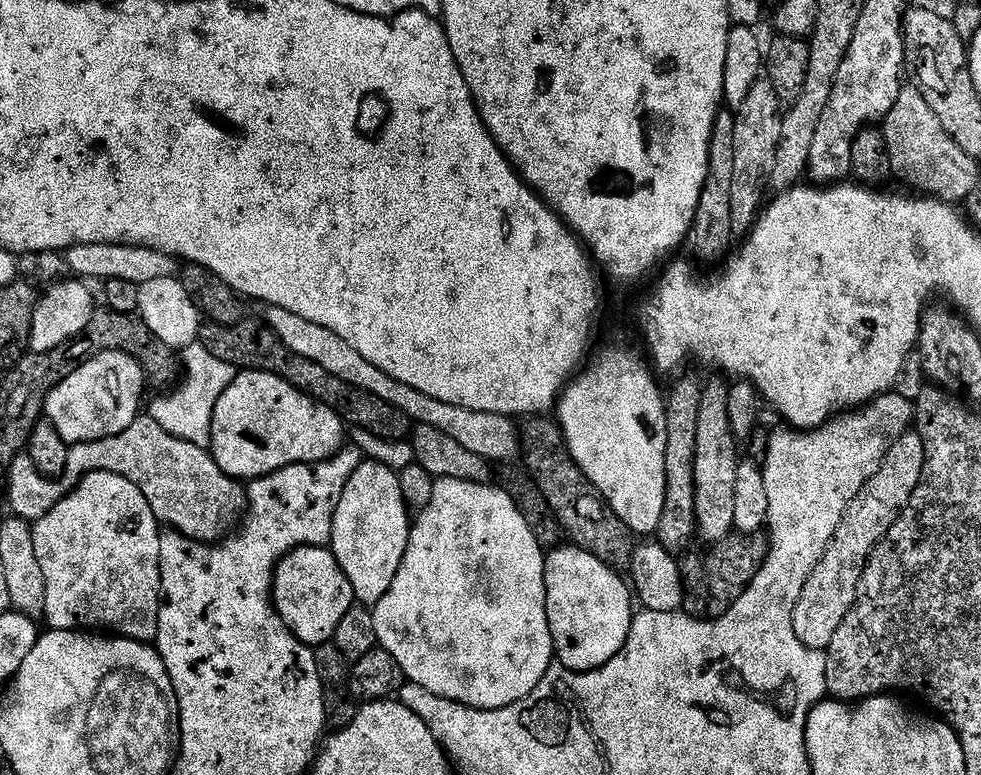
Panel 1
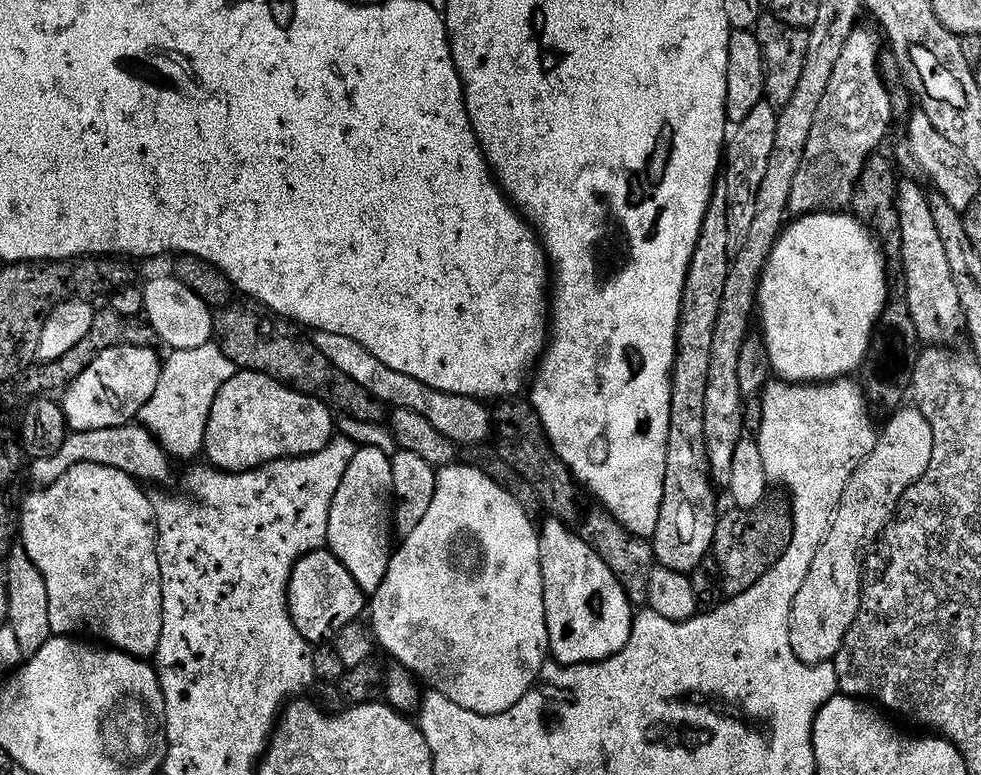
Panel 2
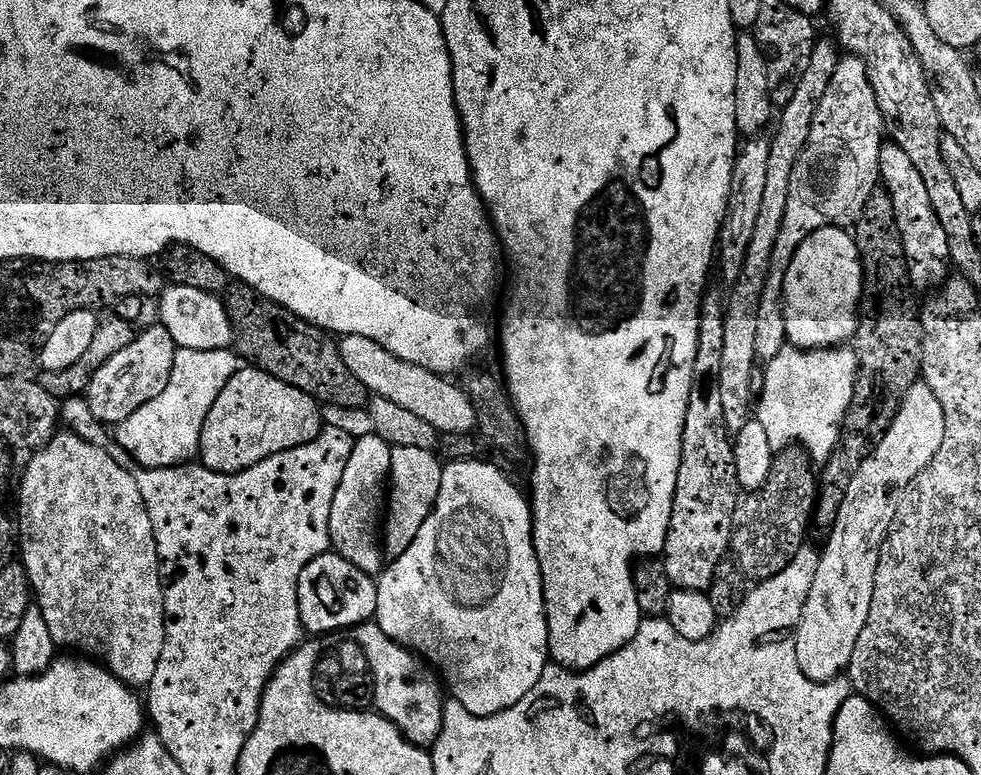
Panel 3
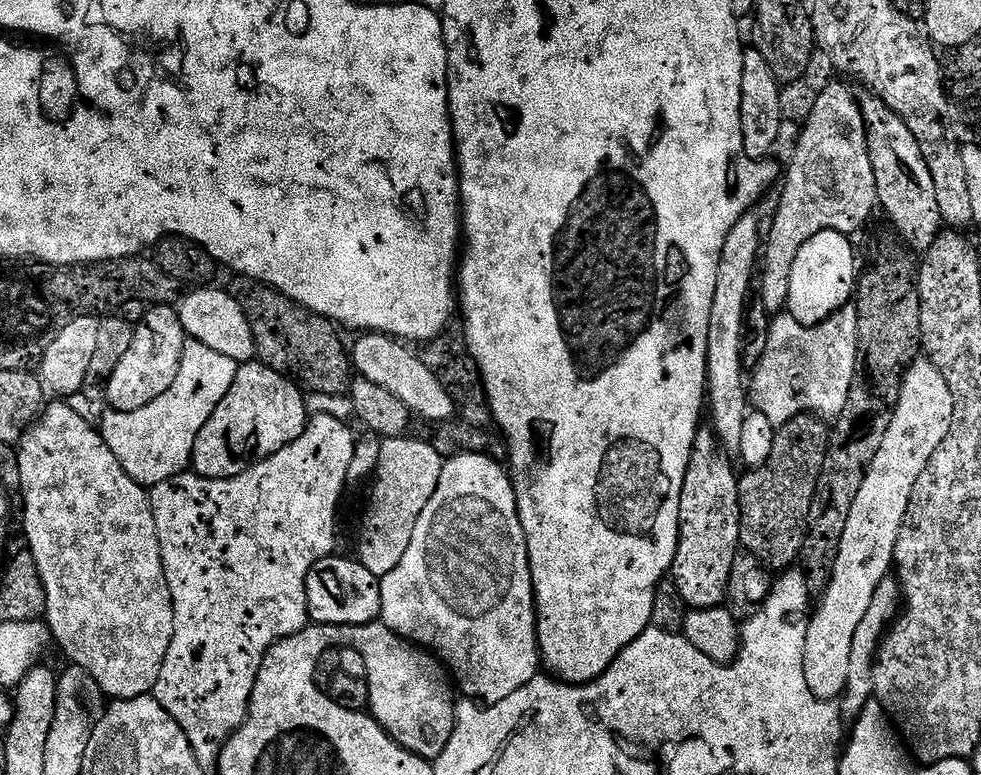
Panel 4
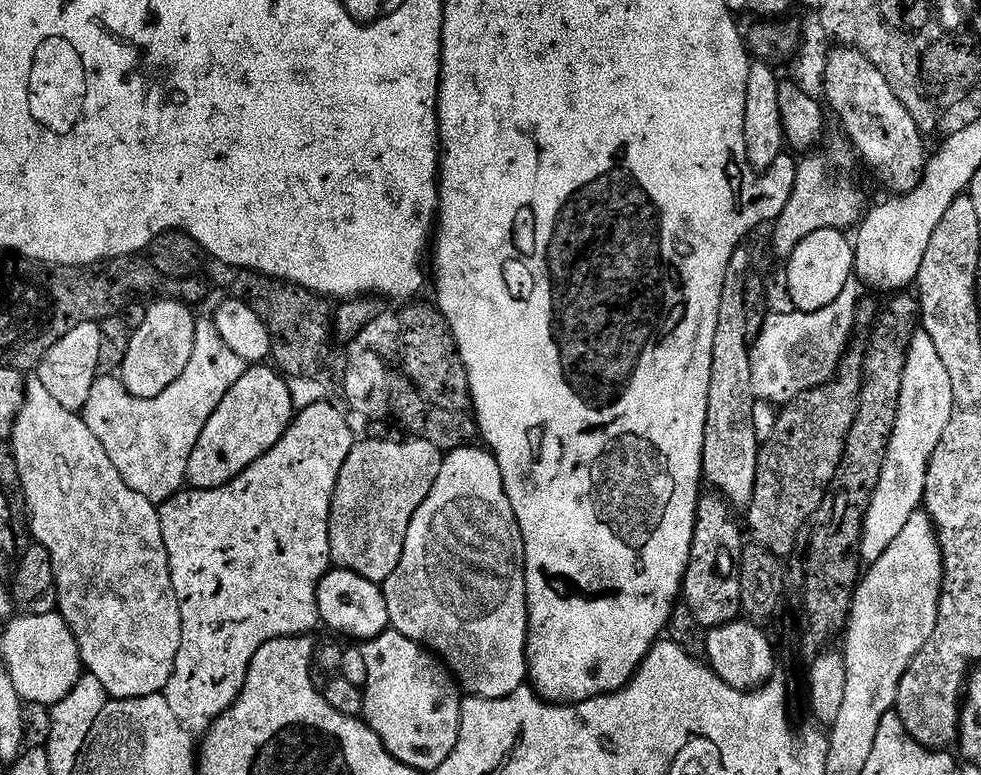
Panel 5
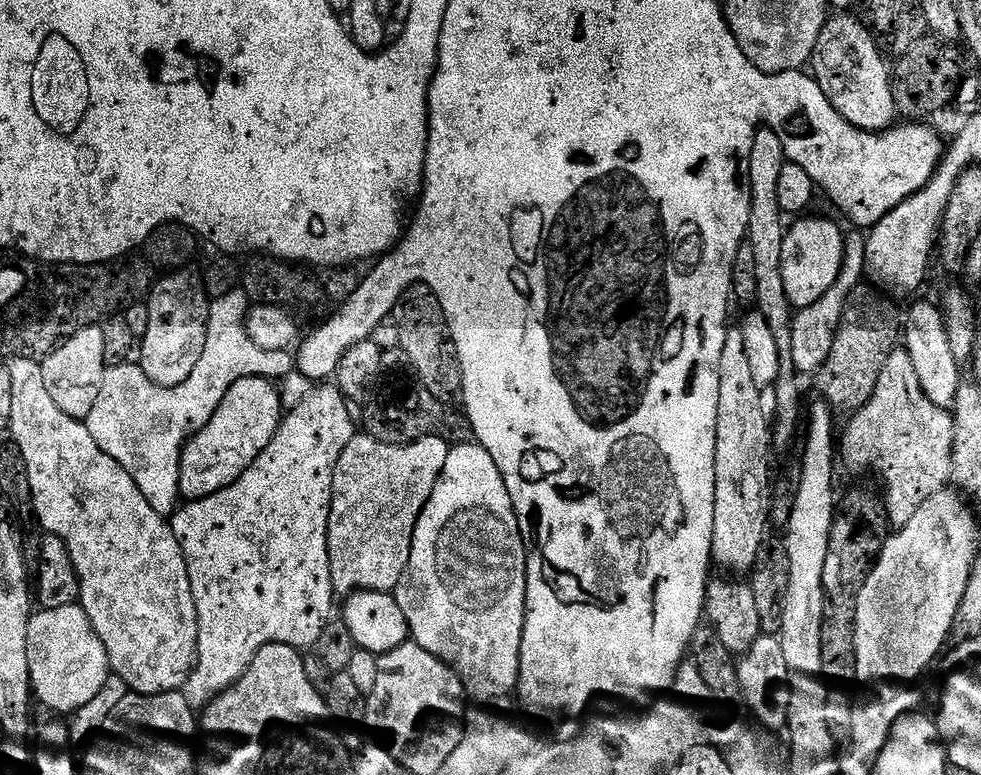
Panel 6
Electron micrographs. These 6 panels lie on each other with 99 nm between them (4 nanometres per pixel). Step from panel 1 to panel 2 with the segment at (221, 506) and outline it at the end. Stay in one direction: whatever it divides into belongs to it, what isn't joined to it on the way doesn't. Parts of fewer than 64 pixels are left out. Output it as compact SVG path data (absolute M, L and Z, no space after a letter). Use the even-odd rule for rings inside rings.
M139 423L125 424L123 428L110 430L86 430L85 432L69 431L62 450L58 454L50 454L50 458L38 458L30 464L30 480L32 472L33 485L40 488L49 488L66 470L74 470L79 464L97 464L110 466L114 470L122 470L137 482L148 484L164 484L172 476L172 464L167 452L161 448L152 435ZM145 480L145 481L144 481ZM148 483L148 484L147 484Z

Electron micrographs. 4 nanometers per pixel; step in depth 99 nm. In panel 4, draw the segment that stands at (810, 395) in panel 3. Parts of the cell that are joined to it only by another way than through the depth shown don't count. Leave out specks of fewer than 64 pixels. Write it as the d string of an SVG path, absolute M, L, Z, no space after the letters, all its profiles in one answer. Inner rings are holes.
M855 303L845 304L813 328L798 322L791 314L780 314L773 320L776 321L768 328L768 341L756 364L756 373L750 376L751 407L766 414L766 418L777 426L805 414L821 418L840 416L858 367L858 310Z

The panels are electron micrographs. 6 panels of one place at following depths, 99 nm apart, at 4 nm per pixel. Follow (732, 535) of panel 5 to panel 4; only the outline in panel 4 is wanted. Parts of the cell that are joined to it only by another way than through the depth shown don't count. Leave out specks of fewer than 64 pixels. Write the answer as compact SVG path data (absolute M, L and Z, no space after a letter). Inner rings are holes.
M701 427L694 438L690 466L682 490L680 541L670 573L670 579L675 584L678 594L682 594L685 605L692 610L718 608L727 601L730 570L742 548L740 542L740 482L738 472L732 469L731 459L733 460L733 457L728 449L720 443L711 427Z

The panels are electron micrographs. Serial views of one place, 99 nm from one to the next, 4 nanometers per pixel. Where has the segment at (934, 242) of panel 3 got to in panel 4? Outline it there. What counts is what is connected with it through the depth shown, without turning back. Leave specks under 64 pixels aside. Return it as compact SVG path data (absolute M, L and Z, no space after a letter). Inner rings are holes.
M871 94L859 97L862 118L866 122L870 166L874 166L876 199L879 207L896 223L899 239L913 253L923 254L934 246L940 237L942 221L938 210L938 194L934 194L934 178L930 178L930 166L918 146L918 138L910 134L910 126L886 102Z

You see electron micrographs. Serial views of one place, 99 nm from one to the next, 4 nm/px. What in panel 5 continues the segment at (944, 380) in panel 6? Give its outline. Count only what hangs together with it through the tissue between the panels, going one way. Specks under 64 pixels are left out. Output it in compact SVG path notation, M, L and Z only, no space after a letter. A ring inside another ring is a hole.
M918 330L906 354L898 418L888 443L888 453L884 459L880 481L866 510L859 550L865 561L873 562L882 558L890 542L894 542L894 538L902 534L906 522L910 522L915 512L921 511L930 458L938 442L942 442L946 426L950 426L953 410L954 386L950 386L950 374L946 374L946 366L938 355L937 347L934 346L934 338L930 338L928 332Z

